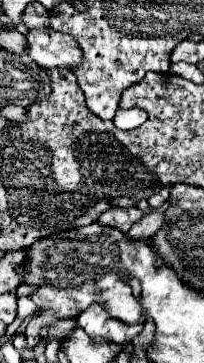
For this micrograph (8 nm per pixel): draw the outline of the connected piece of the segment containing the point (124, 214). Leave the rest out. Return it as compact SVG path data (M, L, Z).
M114 208L114 210L106 210L104 214L98 216L98 224L100 226L112 226L118 228L122 232L128 232L130 226L142 218L142 210L134 208L134 210L124 210L124 208Z

